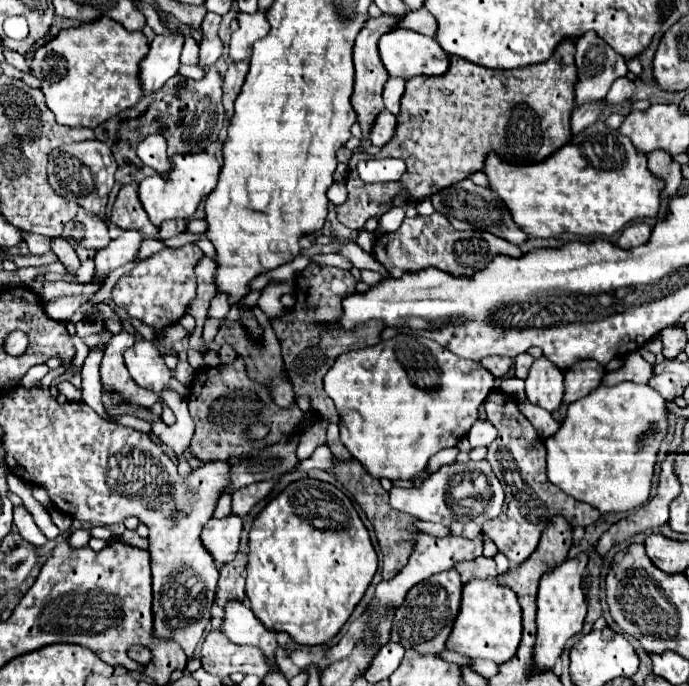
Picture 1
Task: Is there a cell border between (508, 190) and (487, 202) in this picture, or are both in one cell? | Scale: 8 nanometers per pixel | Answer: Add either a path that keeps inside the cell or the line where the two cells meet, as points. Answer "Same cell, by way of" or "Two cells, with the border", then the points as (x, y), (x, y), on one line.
Two cells, with the border (490, 187), (493, 192), (496, 192), (496, 195), (500, 196), (508, 211), (511, 212), (512, 219), (530, 236), (531, 240)

